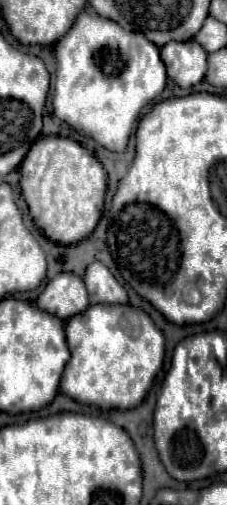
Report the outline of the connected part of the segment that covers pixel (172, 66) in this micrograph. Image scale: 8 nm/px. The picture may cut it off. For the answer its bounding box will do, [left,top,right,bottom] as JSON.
[161,40,207,88]

